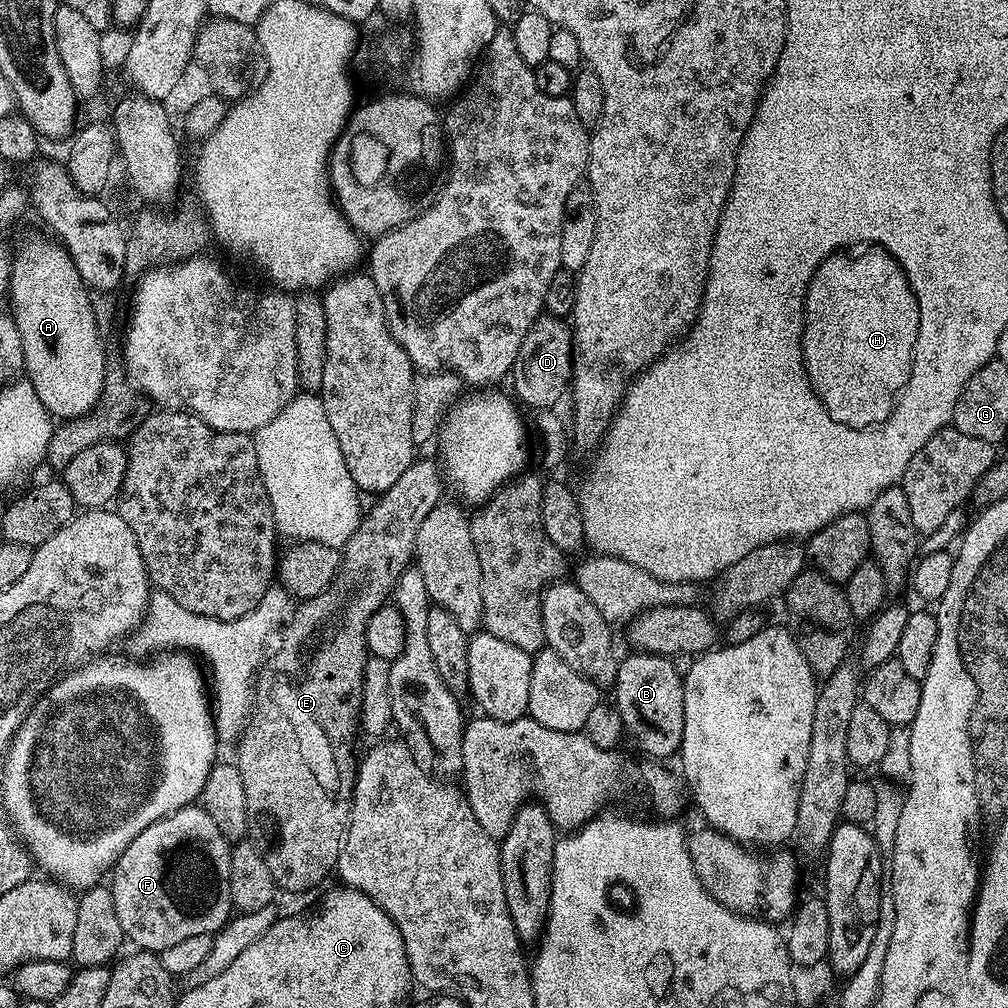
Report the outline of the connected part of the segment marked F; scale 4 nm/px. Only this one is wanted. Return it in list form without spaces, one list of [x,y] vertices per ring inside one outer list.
[[[202,806],[180,808],[174,814],[170,814],[158,822],[154,822],[154,826],[148,826],[146,830],[142,830],[142,834],[138,834],[138,838],[134,838],[134,842],[130,842],[130,846],[126,846],[124,853],[116,859],[116,863],[110,872],[110,880],[112,876],[110,887],[114,894],[114,908],[118,910],[118,922],[122,922],[122,930],[125,937],[131,943],[133,940],[136,943],[133,945],[137,949],[159,954],[162,950],[166,950],[166,946],[175,946],[176,943],[182,942],[186,938],[191,938],[194,934],[212,936],[219,932],[228,923],[234,912],[230,892],[232,850],[233,845],[222,834],[222,830],[218,830],[218,822],[214,822],[214,818],[210,818],[210,814]]]

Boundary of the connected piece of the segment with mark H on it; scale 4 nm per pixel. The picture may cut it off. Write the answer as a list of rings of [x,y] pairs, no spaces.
[[[879,246],[869,247],[867,250],[860,250],[857,256],[852,254],[833,254],[827,256],[819,266],[816,273],[812,275],[812,281],[808,284],[808,289],[804,295],[804,323],[802,325],[802,347],[804,349],[804,367],[808,373],[808,380],[812,384],[812,389],[816,392],[816,397],[822,402],[822,406],[838,422],[847,428],[858,428],[867,430],[873,426],[879,426],[892,415],[892,406],[896,403],[897,396],[903,392],[906,382],[912,373],[914,363],[914,353],[918,348],[920,339],[920,311],[914,290],[908,281],[908,275],[902,270],[902,266],[890,253],[884,251]]]

